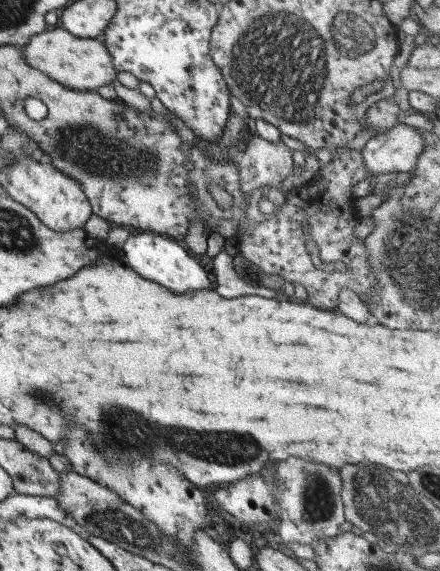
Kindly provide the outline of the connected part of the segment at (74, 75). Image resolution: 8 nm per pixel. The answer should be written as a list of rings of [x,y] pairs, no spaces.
[[[56,28],[34,34],[19,50],[31,68],[40,70],[47,78],[70,90],[95,92],[116,80],[116,70],[107,49],[94,38],[77,38]]]

